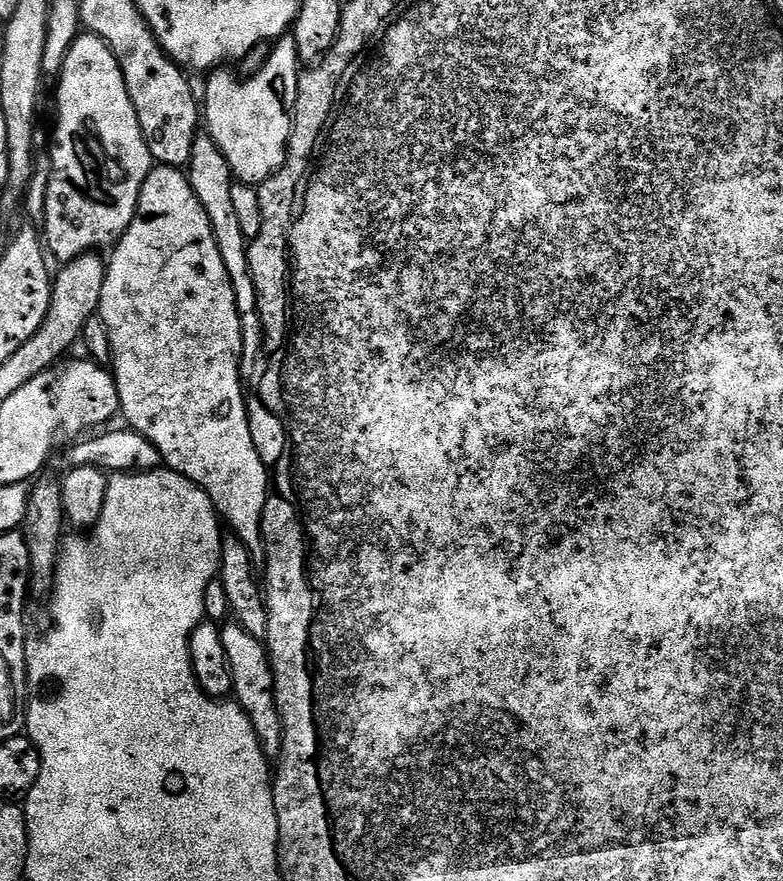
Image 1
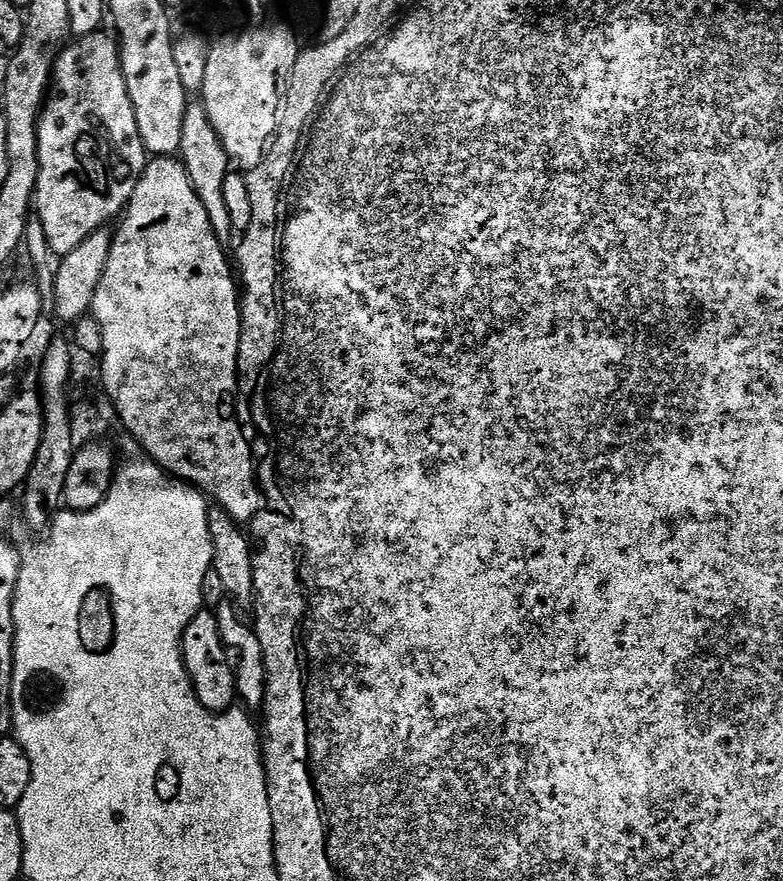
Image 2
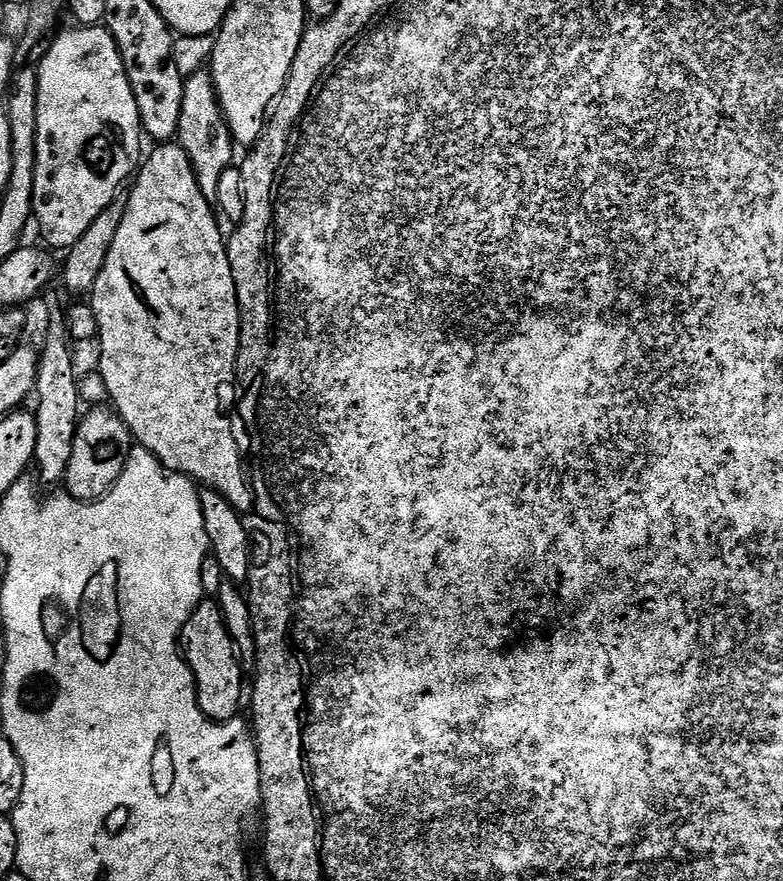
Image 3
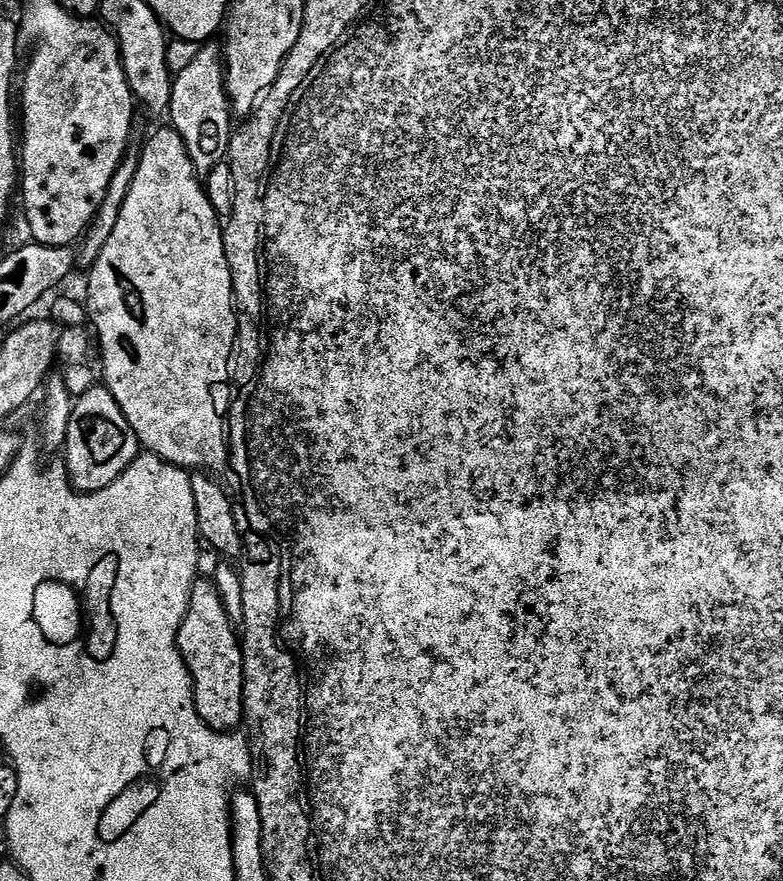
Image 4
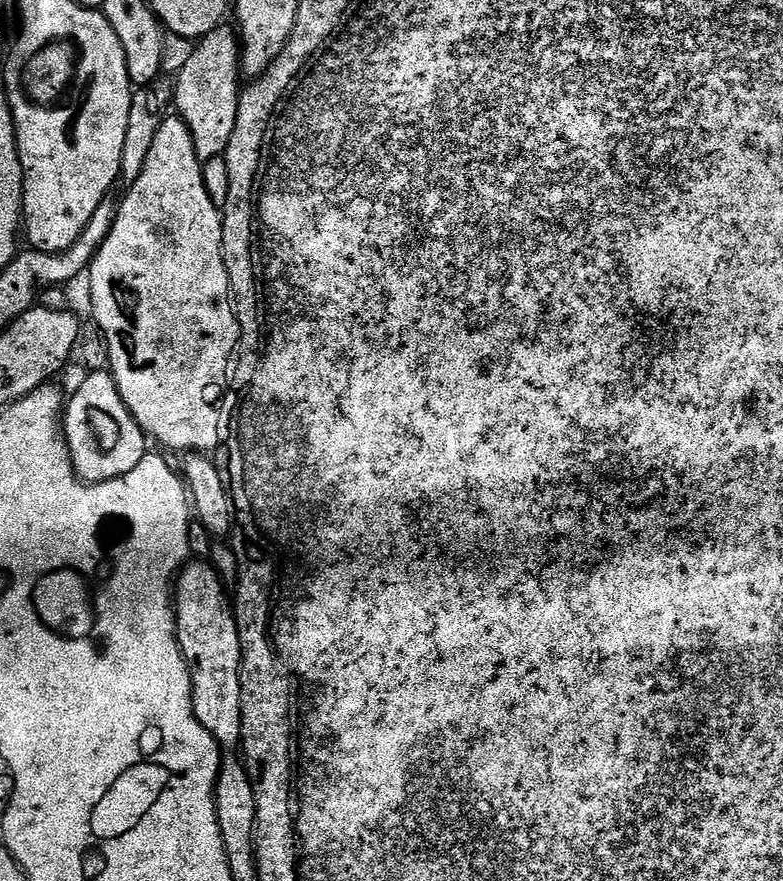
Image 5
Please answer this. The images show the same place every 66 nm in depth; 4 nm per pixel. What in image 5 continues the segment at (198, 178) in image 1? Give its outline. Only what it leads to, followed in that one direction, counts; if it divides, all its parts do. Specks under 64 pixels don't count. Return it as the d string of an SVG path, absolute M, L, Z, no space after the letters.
M221 26L200 37L190 60L174 80L174 108L186 122L201 162L223 157L238 118L242 91L240 37L235 27L228 27Z

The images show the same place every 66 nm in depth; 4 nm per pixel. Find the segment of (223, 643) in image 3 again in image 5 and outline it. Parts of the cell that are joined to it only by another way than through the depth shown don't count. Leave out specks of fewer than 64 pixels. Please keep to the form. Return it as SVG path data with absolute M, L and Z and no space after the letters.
M189 563L175 577L174 615L176 641L188 661L188 673L192 676L194 714L198 722L202 722L206 730L210 730L210 734L219 742L221 749L239 749L242 744L240 635L229 589L211 563Z

